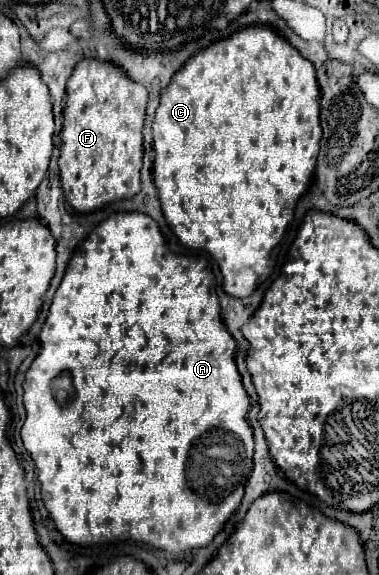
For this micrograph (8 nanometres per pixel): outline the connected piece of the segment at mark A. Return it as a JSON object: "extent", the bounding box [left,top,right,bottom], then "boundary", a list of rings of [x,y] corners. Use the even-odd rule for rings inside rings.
{"extent":[21,212,253,554],"boundary":[[[115,212],[97,224],[97,228],[73,252],[63,280],[53,296],[53,304],[49,308],[49,316],[43,324],[39,340],[41,352],[25,372],[23,382],[27,420],[21,428],[21,440],[37,464],[45,508],[49,510],[57,530],[65,536],[65,540],[73,544],[99,544],[115,538],[137,540],[171,554],[207,546],[227,522],[227,518],[237,510],[243,498],[243,486],[253,468],[253,430],[247,422],[251,400],[241,384],[241,374],[235,366],[235,340],[227,332],[219,314],[219,300],[213,290],[213,270],[209,260],[203,256],[193,258],[177,256],[171,251],[165,252],[165,240],[151,216],[141,212]],[[61,370],[69,370],[71,378],[75,380],[75,400],[67,406],[59,406],[49,388],[51,380]]]}

